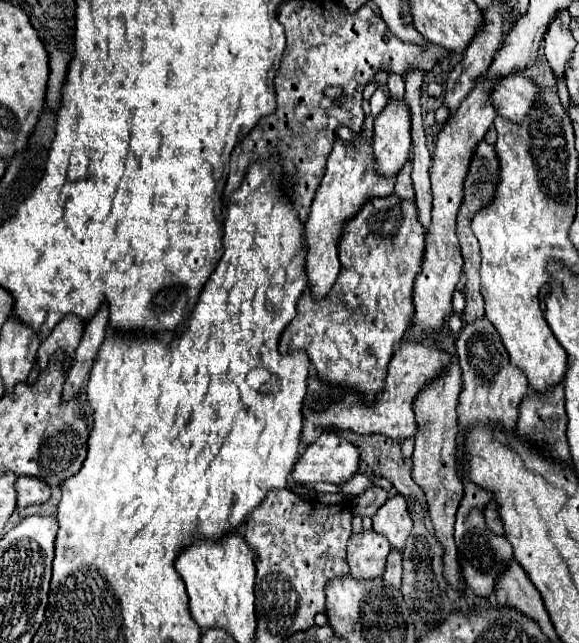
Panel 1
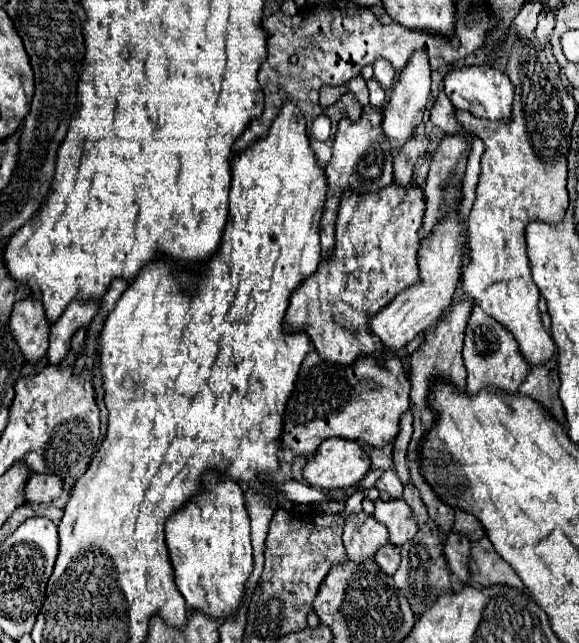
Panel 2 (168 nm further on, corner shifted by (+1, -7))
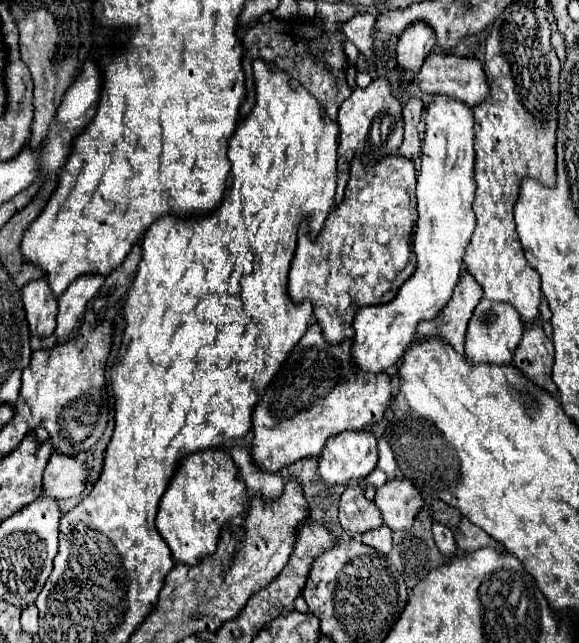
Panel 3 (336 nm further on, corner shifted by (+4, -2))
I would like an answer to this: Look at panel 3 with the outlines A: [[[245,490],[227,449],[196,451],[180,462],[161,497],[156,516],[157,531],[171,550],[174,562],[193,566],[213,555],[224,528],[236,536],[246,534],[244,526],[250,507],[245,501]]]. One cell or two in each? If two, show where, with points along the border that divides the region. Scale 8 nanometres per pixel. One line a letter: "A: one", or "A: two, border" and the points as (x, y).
A: one

